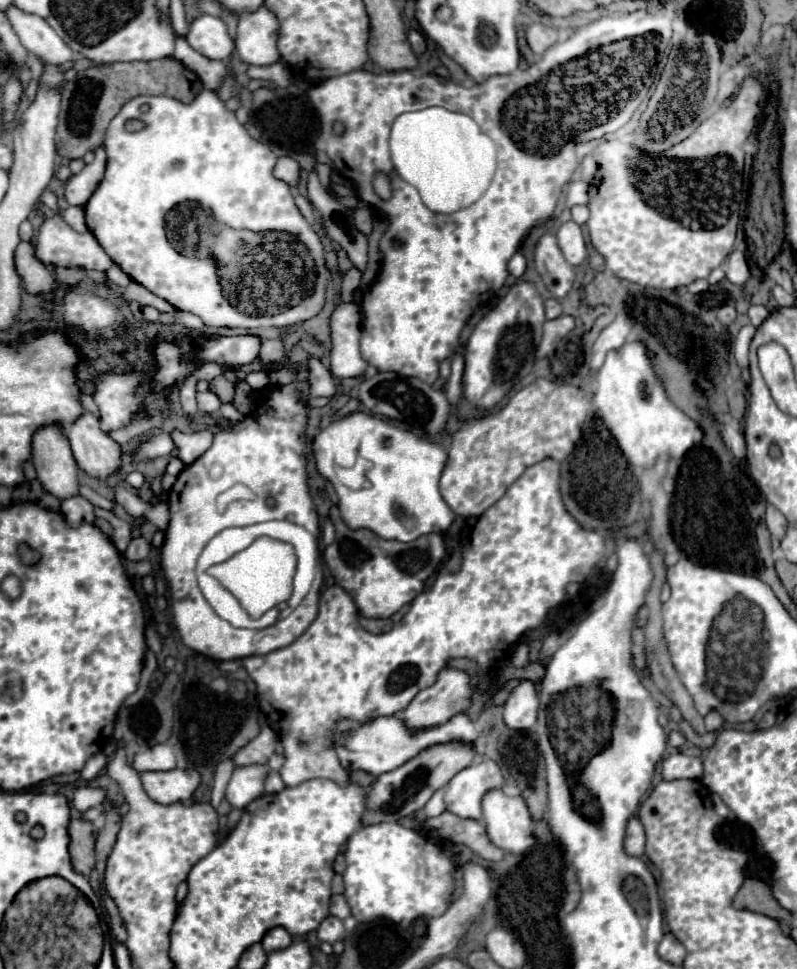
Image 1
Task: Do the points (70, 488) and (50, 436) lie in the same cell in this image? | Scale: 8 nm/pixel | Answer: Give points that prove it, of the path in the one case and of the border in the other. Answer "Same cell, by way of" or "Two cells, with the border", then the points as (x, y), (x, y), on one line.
Same cell, by way of (59, 462)

